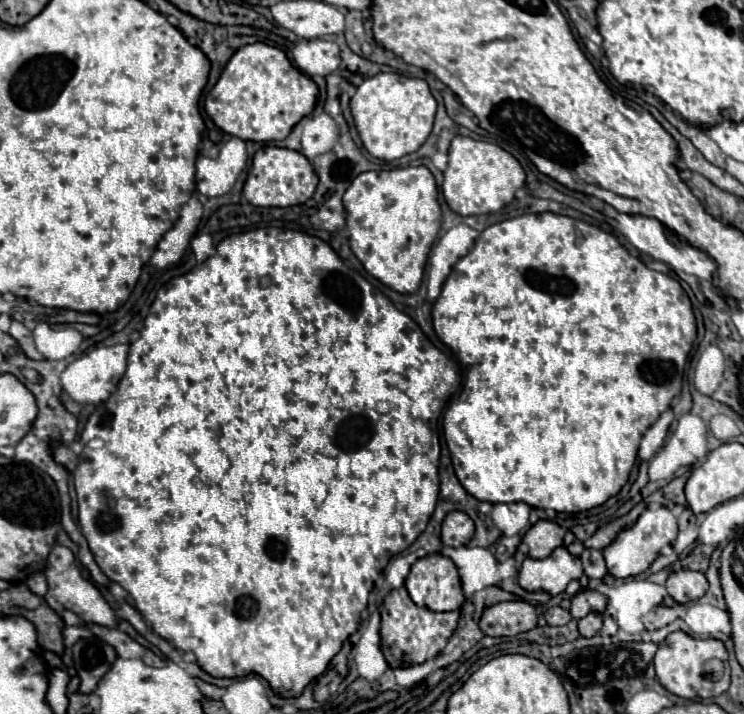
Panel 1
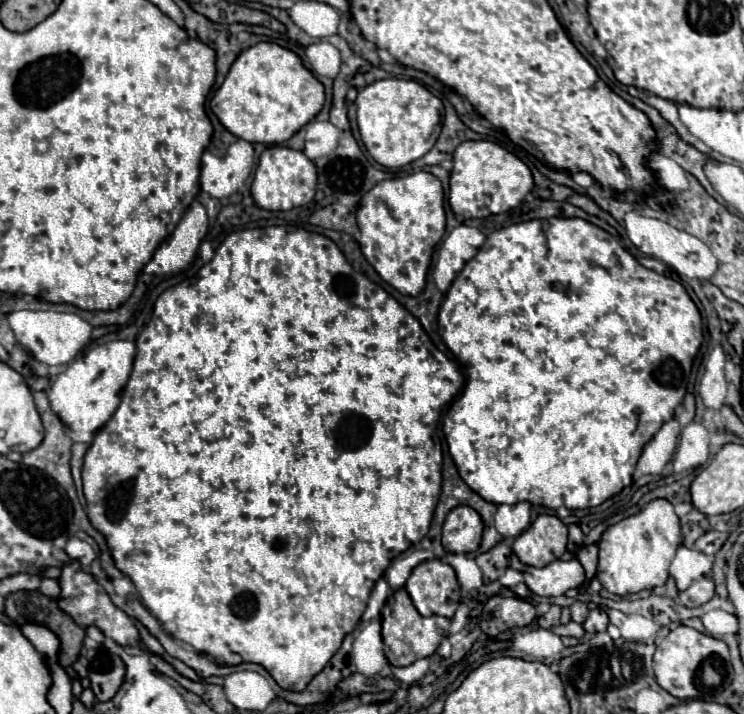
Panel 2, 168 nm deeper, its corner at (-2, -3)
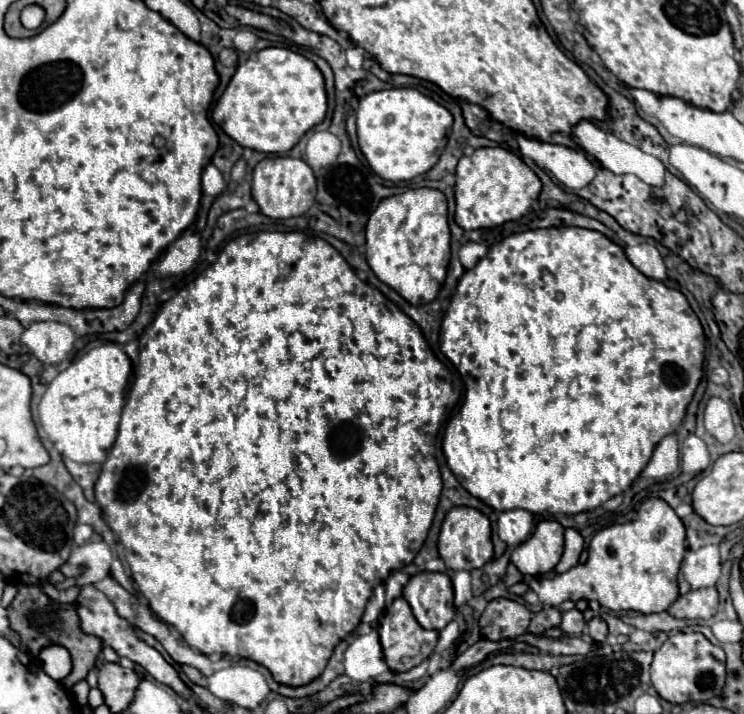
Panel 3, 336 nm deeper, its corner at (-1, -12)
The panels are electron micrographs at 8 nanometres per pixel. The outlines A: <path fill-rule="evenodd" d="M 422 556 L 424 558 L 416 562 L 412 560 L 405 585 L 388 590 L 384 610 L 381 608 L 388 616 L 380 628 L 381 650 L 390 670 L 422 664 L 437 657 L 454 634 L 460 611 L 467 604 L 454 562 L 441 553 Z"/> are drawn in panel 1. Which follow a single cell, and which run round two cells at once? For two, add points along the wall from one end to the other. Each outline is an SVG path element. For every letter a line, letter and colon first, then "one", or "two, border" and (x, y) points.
A: two, border (405, 585), (409, 597), (418, 606), (424, 606), (434, 611), (454, 609), (459, 611)

